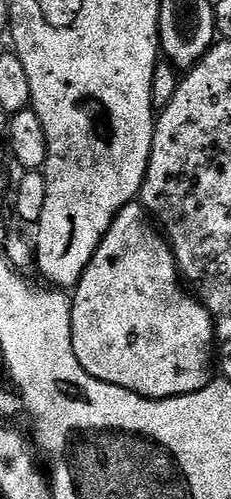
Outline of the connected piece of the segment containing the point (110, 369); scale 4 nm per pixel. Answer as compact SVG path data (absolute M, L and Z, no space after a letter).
M140 201L130 202L117 213L71 297L73 323L69 335L73 337L79 364L83 364L91 376L112 386L134 390L144 398L155 399L199 392L209 385L209 369L215 366L213 315L183 285L172 246L159 233Z

